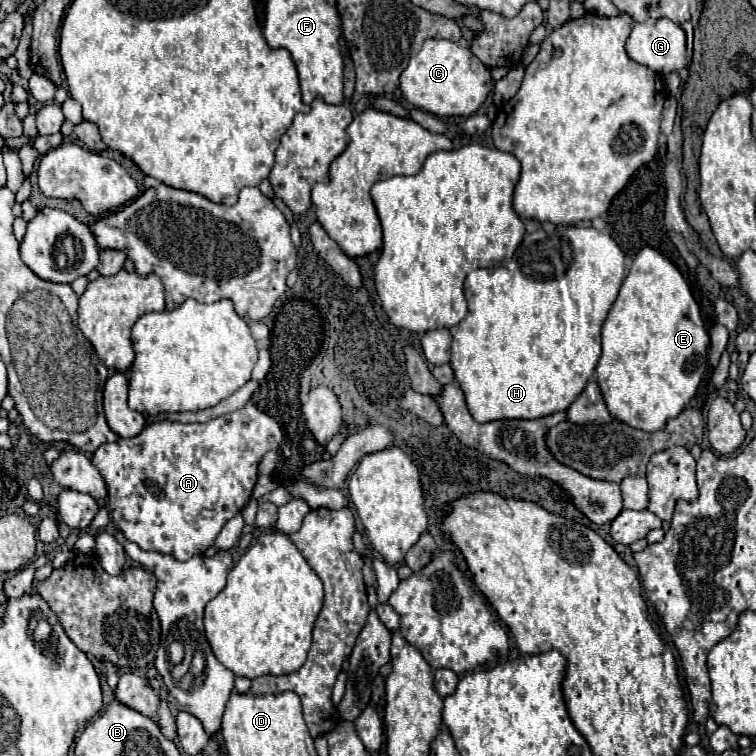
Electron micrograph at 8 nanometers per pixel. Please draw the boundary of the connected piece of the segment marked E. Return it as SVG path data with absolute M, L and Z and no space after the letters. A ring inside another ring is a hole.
M644 247L626 275L618 299L614 301L602 325L602 355L596 367L598 385L612 417L642 431L664 429L696 395L700 381L708 369L709 334L704 329L700 307L670 259L652 247Z

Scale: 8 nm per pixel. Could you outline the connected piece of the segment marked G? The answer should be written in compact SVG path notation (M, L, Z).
M648 19L644 23L634 23L632 33L626 41L626 53L632 61L646 65L660 75L670 71L680 71L688 65L686 35L682 27L672 23L670 19Z

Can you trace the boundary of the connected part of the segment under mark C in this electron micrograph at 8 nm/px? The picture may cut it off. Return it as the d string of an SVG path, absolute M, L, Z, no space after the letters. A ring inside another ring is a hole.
M426 39L420 53L416 53L400 75L400 91L404 99L438 117L468 117L488 97L492 87L490 71L468 49L446 39Z

